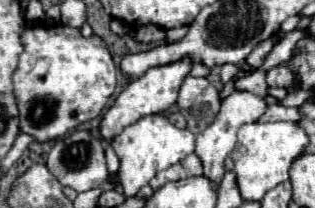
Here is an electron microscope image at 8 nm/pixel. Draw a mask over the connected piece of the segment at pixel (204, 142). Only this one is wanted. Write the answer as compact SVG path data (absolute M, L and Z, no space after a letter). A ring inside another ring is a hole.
M233 92L231 96L227 96L221 104L221 110L215 118L215 122L203 130L199 136L197 136L197 146L195 146L195 154L201 158L203 162L203 176L209 178L215 186L221 184L221 178L225 174L225 168L223 168L223 162L225 158L229 156L229 152L235 148L235 134L239 130L239 126L247 124L247 122L257 122L259 116L265 112L267 104L261 96L255 96L251 92Z

